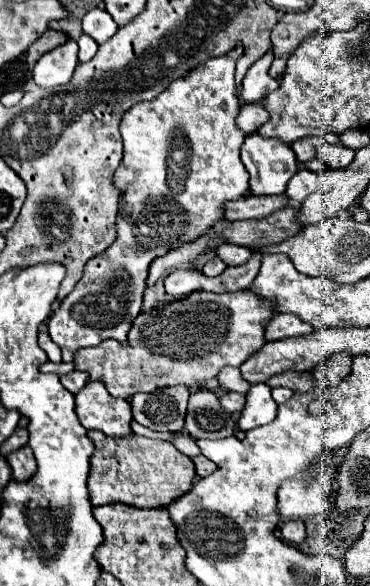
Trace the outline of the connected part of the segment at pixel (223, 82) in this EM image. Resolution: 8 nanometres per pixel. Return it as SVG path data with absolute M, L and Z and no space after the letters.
M237 44L225 56L209 58L181 80L173 80L159 96L155 96L155 100L139 102L125 112L119 126L123 136L123 168L117 168L113 176L113 184L123 190L121 198L125 202L121 204L121 214L117 216L117 238L107 252L85 264L81 280L47 322L51 340L59 344L63 352L63 362L73 362L79 348L99 346L109 338L127 342L131 324L141 312L149 264L157 256L163 256L165 252L201 236L209 226L223 218L223 204L227 200L237 200L249 190L249 172L239 156L245 136L235 124L239 98L235 94L233 76L235 62L241 54L243 46Z

